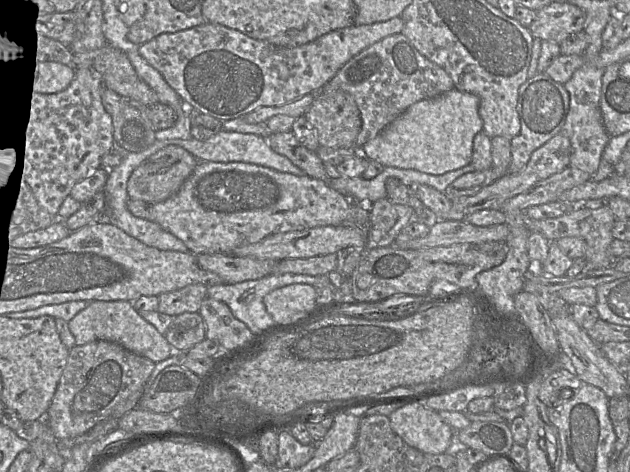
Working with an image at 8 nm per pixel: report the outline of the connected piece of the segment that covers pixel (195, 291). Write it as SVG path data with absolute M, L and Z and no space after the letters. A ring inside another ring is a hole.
M191 284L175 291L162 293L158 296L158 311L170 316L199 312L201 303L207 296L207 288L203 284Z

